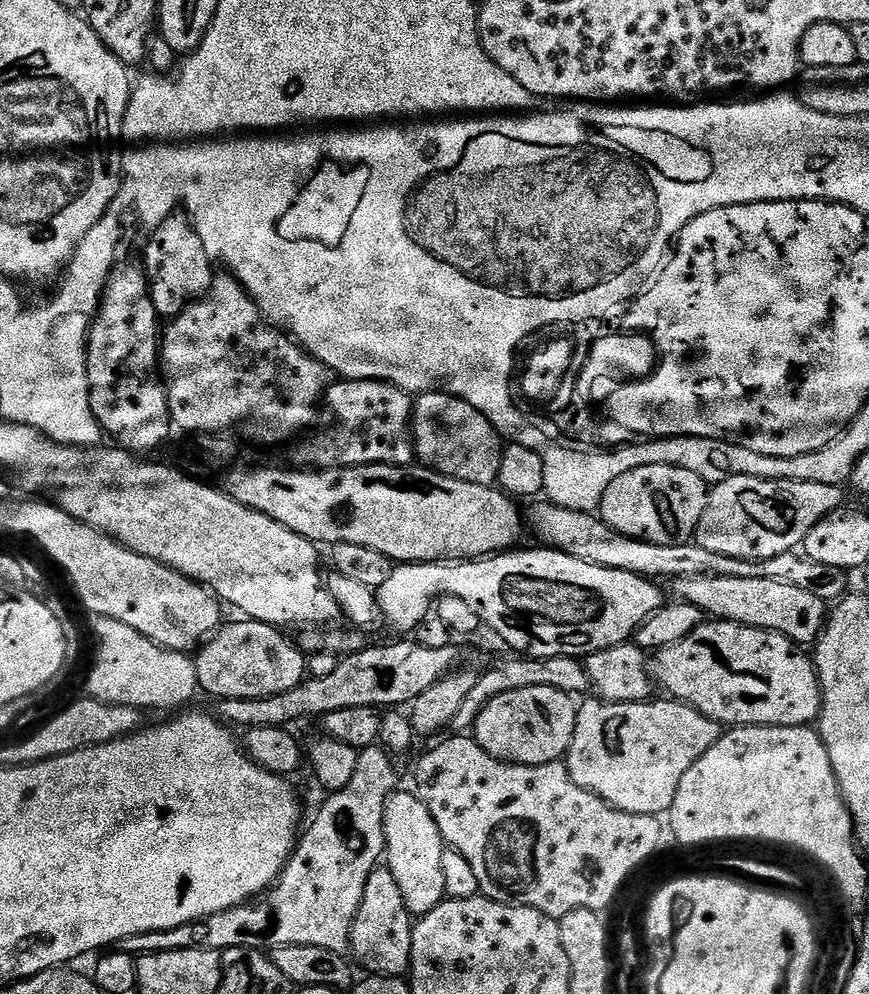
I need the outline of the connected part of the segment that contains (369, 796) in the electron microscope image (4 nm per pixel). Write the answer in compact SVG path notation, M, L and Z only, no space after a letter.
M369 746L359 749L359 753L358 766L354 766L354 778L350 778L350 782L346 782L342 790L327 797L328 801L321 806L320 813L312 820L312 825L309 828L307 825L306 831L299 837L288 865L280 871L279 878L268 891L260 893L246 904L239 904L218 914L210 914L205 920L198 920L194 924L183 924L170 930L151 933L148 938L149 951L173 952L187 948L208 948L211 952L223 954L231 948L271 950L282 946L322 946L322 950L347 953L354 918L358 914L358 906L362 906L362 894L366 894L368 876L386 856L386 802L398 788L396 768L391 760L393 757L383 747Z

